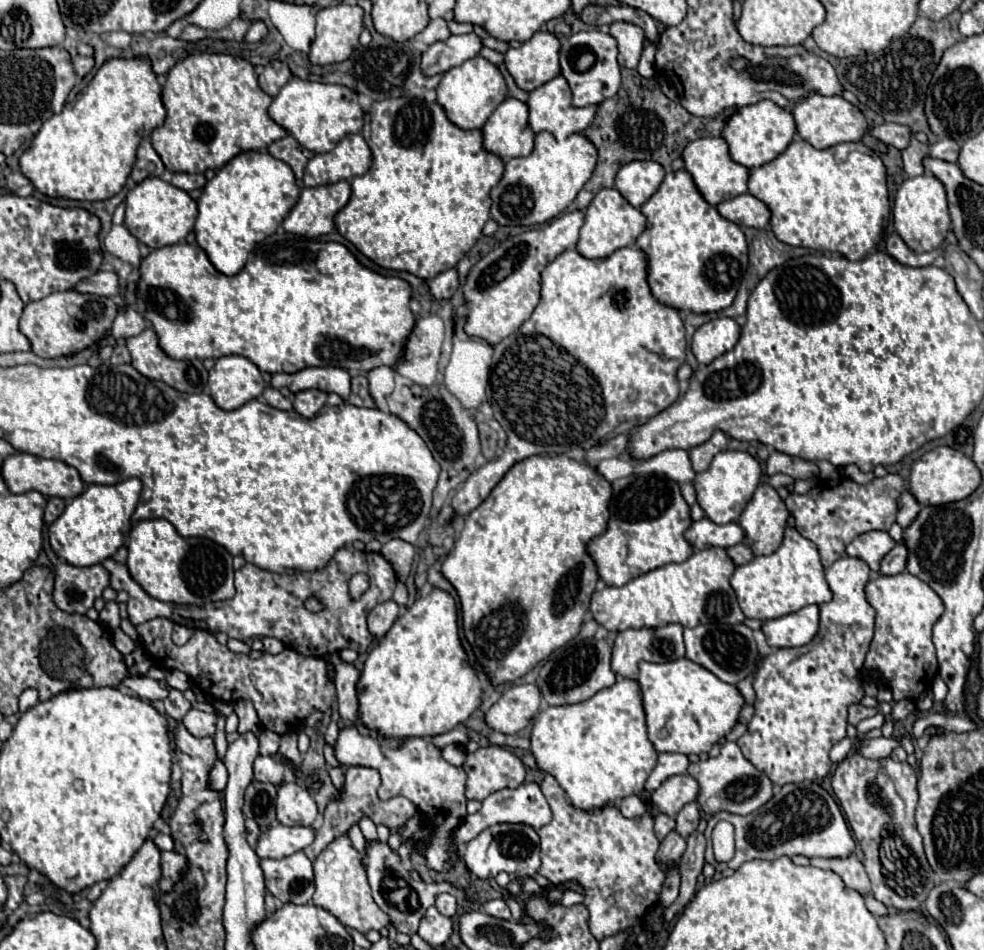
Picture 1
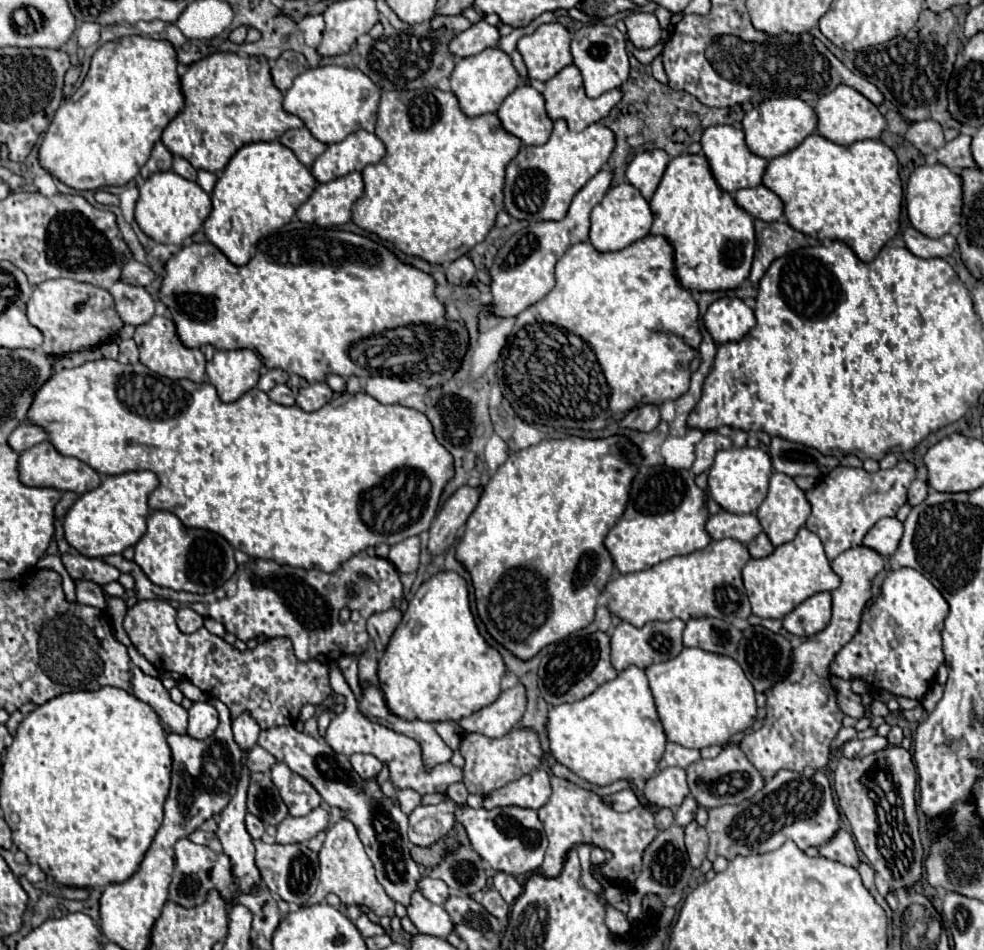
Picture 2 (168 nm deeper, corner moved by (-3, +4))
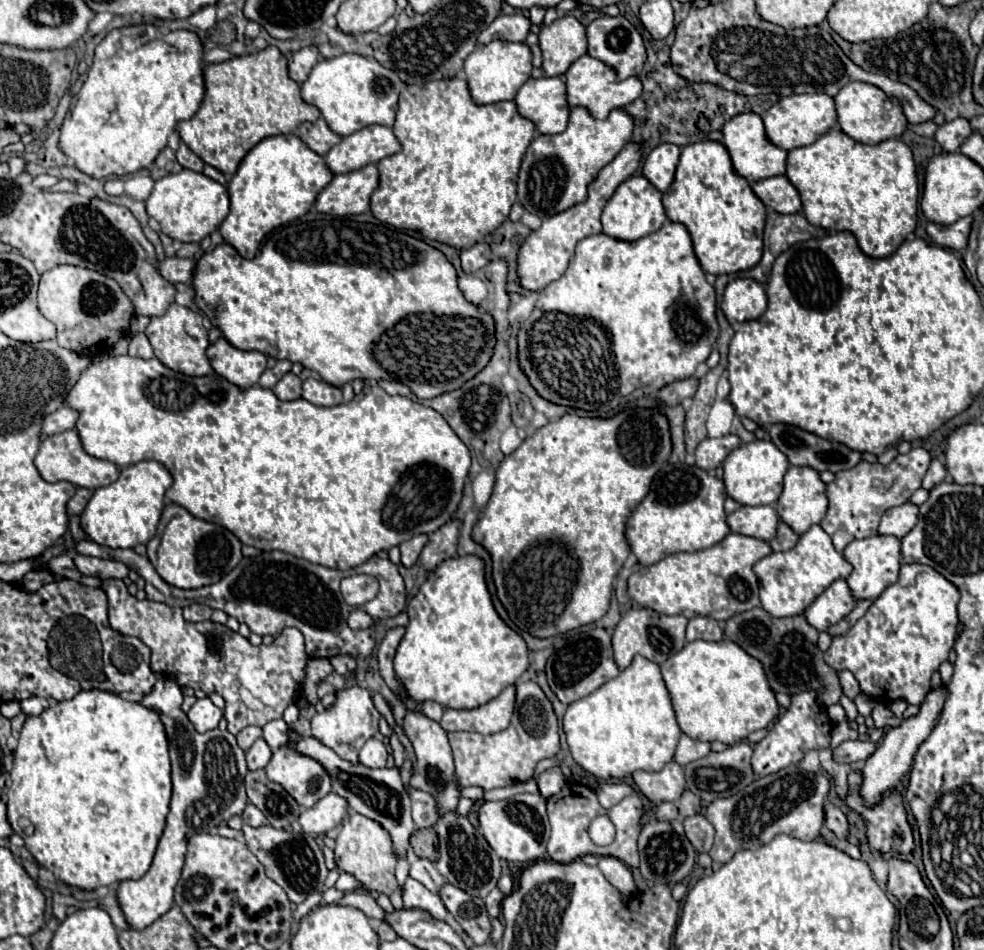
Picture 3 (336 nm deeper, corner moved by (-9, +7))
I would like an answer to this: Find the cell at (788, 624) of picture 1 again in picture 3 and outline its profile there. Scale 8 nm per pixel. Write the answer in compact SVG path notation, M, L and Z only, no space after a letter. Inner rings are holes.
M835 580L805 612L803 616L807 622L821 630L827 630L829 626L837 624L841 618L845 618L855 606L855 600L851 598L849 586L845 580Z

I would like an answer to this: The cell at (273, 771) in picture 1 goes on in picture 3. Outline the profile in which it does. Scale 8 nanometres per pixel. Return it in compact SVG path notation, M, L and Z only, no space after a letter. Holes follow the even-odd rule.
M259 738L259 740L247 750L247 764L249 764L249 770L265 768L269 760L271 760L271 748L267 746L267 742L265 742L263 738Z

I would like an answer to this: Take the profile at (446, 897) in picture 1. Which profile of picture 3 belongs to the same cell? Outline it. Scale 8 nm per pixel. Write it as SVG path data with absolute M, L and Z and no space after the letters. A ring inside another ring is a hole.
M413 858L409 876L415 878L415 880L419 880L427 890L431 890L435 894L439 894L441 886L445 884L445 878L437 872L437 868L433 866L433 862L425 860L425 858Z

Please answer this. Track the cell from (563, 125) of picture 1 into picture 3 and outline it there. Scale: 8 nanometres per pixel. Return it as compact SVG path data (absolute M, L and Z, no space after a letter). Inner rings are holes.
M589 54L581 56L579 60L575 60L569 70L565 72L565 86L567 86L567 104L571 108L575 106L583 106L589 110L589 114L595 118L595 120L603 120L611 110L615 108L623 108L625 104L633 102L639 94L641 94L641 82L639 78L631 76L627 80L621 80L617 82L617 76L611 68L607 68L601 60L595 60L591 58Z

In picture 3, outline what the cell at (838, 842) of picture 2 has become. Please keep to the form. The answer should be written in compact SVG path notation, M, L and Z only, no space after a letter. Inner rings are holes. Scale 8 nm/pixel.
M825 804L825 826L837 836L837 838L847 838L849 836L849 822L845 814L835 808L833 804Z

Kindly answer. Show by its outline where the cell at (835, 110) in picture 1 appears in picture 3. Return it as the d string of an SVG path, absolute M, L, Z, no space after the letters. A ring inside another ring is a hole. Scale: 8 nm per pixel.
M849 82L845 84L837 96L835 96L835 108L837 108L837 124L839 128L851 136L855 142L861 144L877 144L887 138L899 138L903 130L907 128L907 120L899 105L896 105L885 118L883 104L885 100L884 92L877 86L865 84L865 82Z

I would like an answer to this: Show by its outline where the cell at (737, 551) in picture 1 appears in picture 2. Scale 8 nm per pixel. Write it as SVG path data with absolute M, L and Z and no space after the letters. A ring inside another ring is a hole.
M761 533L761 535L757 535L757 539L753 539L753 541L747 545L747 549L749 549L751 557L767 557L767 555L773 553L775 547L771 545L767 533Z

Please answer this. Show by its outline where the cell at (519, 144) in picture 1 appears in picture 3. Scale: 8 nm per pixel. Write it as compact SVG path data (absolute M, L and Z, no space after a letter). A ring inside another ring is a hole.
M529 78L515 96L517 112L535 122L539 134L559 134L567 126L569 106L565 100L565 84L555 78Z

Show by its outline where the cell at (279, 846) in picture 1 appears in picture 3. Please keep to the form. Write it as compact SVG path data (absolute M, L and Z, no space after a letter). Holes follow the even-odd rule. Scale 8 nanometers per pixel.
M331 792L315 806L303 810L299 816L299 824L305 834L321 834L335 828L345 814L347 814L347 802Z

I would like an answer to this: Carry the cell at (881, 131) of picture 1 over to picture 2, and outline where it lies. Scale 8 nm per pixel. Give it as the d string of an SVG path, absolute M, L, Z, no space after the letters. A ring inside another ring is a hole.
M917 121L909 125L905 139L911 141L923 155L933 153L945 145L943 127L937 121Z

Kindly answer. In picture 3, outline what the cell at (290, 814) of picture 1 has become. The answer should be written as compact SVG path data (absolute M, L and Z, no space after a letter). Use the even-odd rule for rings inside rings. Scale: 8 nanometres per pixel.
M291 746L273 752L265 772L269 780L281 784L303 808L311 808L331 792L331 780L323 766L313 758L297 754Z

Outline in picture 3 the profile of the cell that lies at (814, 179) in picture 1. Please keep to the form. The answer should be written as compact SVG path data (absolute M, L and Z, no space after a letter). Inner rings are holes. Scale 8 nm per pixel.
M829 130L813 144L795 148L787 154L785 176L799 190L803 214L809 224L837 232L851 232L857 238L859 248L871 258L885 258L893 254L907 234L915 230L919 184L913 154L901 140L883 140L879 144L867 146L851 140L841 130Z

